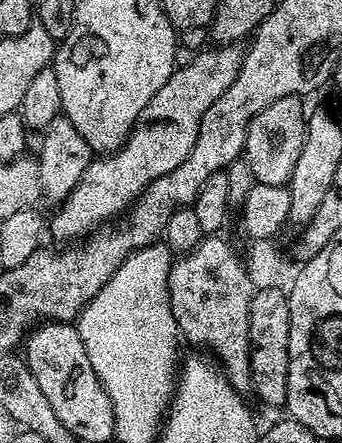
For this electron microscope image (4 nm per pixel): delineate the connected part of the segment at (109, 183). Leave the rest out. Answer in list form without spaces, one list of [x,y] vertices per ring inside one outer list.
[[[239,44],[205,47],[195,54],[189,66],[175,68],[162,83],[158,95],[146,103],[144,110],[138,115],[128,140],[115,153],[97,156],[78,179],[78,187],[70,191],[70,195],[59,202],[56,214],[50,217],[50,233],[60,243],[72,243],[84,239],[93,229],[119,218],[132,208],[140,192],[154,179],[166,175],[166,171],[174,171],[190,155],[194,143],[198,139],[200,120],[206,111],[210,111],[210,103],[234,83],[234,75],[240,70],[242,49]]]

